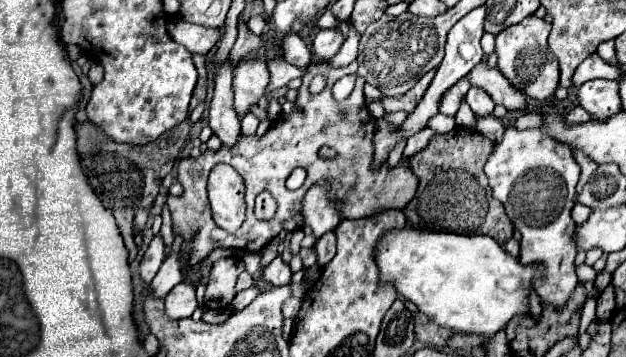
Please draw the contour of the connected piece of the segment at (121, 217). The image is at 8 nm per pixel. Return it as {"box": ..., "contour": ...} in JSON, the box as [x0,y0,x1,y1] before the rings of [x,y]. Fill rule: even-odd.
{"box":[76,54,208,262],"contour":[[[196,54],[194,56],[194,64],[196,64],[196,70],[198,70],[198,84],[196,84],[190,100],[188,116],[180,126],[164,132],[156,142],[150,142],[146,146],[120,144],[120,142],[114,142],[112,138],[108,138],[92,122],[76,126],[78,150],[82,154],[84,172],[88,174],[88,180],[90,180],[92,188],[96,190],[96,194],[102,198],[104,206],[106,208],[114,206],[114,218],[116,218],[116,222],[118,222],[118,226],[122,230],[124,244],[130,250],[130,262],[138,254],[138,248],[136,248],[134,238],[132,238],[134,236],[134,232],[132,232],[132,218],[134,218],[134,214],[136,214],[136,210],[140,206],[142,208],[152,208],[152,204],[154,204],[154,200],[158,196],[160,180],[174,168],[174,162],[176,162],[180,150],[186,146],[186,140],[188,140],[188,134],[190,134],[190,128],[192,128],[189,115],[198,105],[198,102],[202,102],[206,98],[206,94],[208,94],[208,90],[206,90],[206,76],[208,76],[206,74],[206,58]],[[128,182],[130,182],[130,188],[128,188]]]}

